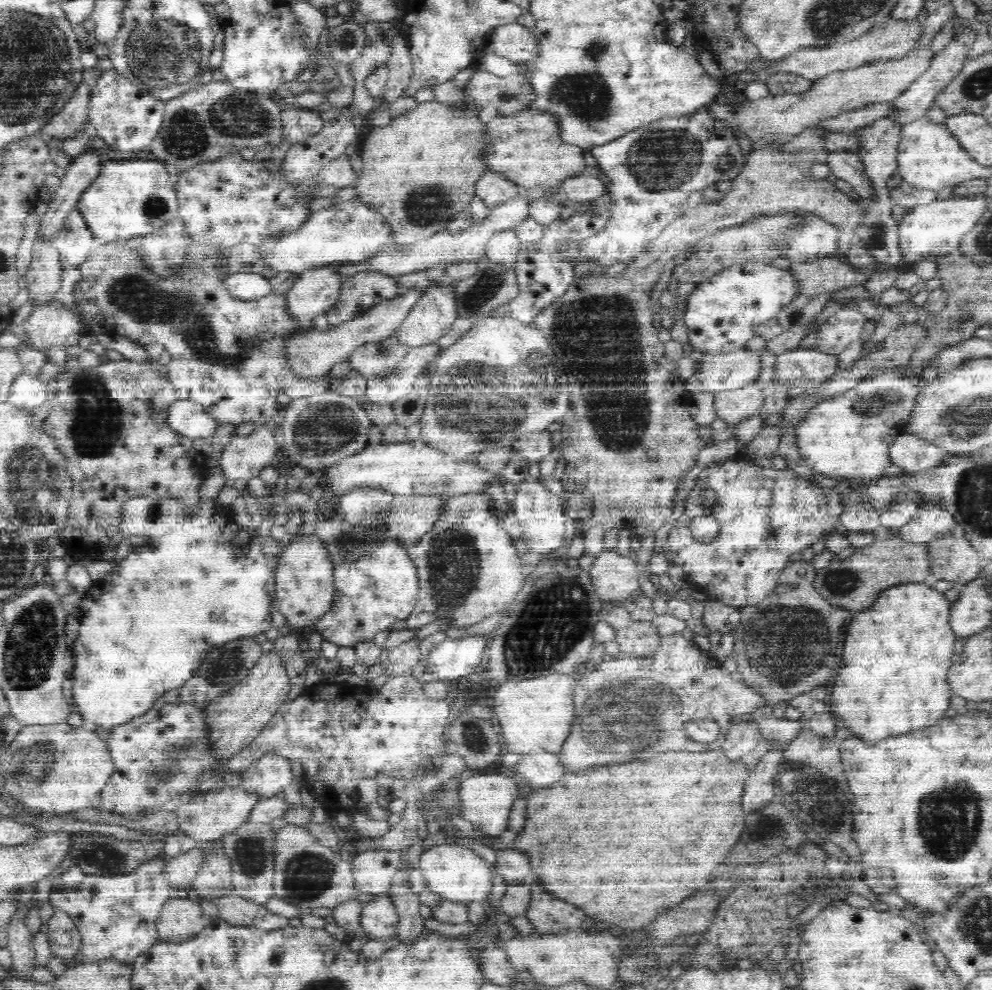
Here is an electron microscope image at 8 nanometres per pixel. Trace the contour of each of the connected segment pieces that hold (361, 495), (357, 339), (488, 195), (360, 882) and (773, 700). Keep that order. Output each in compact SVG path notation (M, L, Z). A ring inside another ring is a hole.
M352 488L338 497L339 512L348 522L378 518L391 509L395 497L381 488Z
M420 291L406 292L406 296L400 297L399 300L386 301L376 305L368 312L340 326L328 326L327 329L305 329L303 336L296 337L290 344L294 375L298 379L325 377L335 363L342 363L349 359L352 350L356 346L360 346L362 342L372 342L372 340L382 340L386 336L392 336L392 332L399 328L404 318L408 316L408 310L412 307L417 296L420 296Z
M488 170L476 185L476 195L488 207L496 206L508 198L523 192L519 183L514 182L500 171Z
M366 850L352 859L353 882L361 894L385 894L399 870L401 852Z
M808 560L790 561L778 572L780 580L763 601L755 605L740 608L742 616L736 631L731 633L736 637L734 649L730 657L736 660L737 670L741 681L754 689L765 706L777 708L780 702L789 702L798 694L809 693L816 687L822 687L830 676L837 672L842 656L842 642L848 622L854 618L854 612L850 612L842 606L834 606L816 590L815 580L819 576L819 570Z

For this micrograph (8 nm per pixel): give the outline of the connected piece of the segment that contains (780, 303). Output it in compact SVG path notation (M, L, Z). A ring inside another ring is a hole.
M750 261L741 265L731 266L708 281L699 283L697 288L687 298L684 319L689 328L690 343L696 348L696 351L705 351L710 354L728 352L745 346L746 342L754 336L759 325L776 317L781 308L794 302L800 294L799 280L789 269L783 270L778 268L778 266L772 265L772 263L763 263L762 261Z

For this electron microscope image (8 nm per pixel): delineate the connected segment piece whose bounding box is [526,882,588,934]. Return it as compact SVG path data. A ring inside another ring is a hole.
M540 882L531 883L533 893L526 917L538 933L564 933L568 928L580 926L588 918L586 912L580 910L578 906L564 902L560 898L554 898L554 894L550 892L542 892L544 886ZM560 922L564 922L564 928L558 928L562 926Z

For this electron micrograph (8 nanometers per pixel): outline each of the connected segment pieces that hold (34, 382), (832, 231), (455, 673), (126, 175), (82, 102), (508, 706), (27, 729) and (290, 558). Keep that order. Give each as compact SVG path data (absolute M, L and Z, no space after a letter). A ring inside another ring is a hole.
M22 372L10 386L8 402L32 412L47 400L47 383L40 376Z
M816 216L802 233L796 234L798 237L795 238L794 245L784 256L792 262L806 262L814 258L837 254L838 246L840 246L836 244L836 230L838 229L842 227Z
M484 634L446 637L423 662L436 681L459 679L481 670L480 662L487 650Z
M156 158L140 160L112 160L100 162L100 173L97 178L84 191L77 202L77 209L81 210L90 230L97 242L122 241L132 237L150 234L164 224L176 218L178 199L176 198L175 185L172 184L172 169Z
M98 63L90 68L83 68L78 86L70 100L52 117L40 134L63 136L67 139L79 132L89 121L89 98L102 73Z
M550 671L536 678L516 683L508 681L499 685L488 701L495 713L495 720L501 726L505 750L522 755L539 749L560 752L569 738L575 720L573 694L576 683L572 673Z
M54 724L21 725L8 745L5 761L4 791L32 809L69 813L80 808L101 807L103 788L115 773L115 759L94 727Z
M312 530L296 536L287 546L275 570L276 603L286 624L294 629L314 626L334 602L332 562Z

